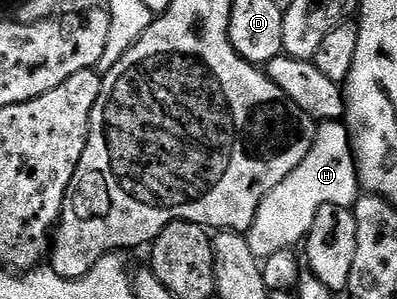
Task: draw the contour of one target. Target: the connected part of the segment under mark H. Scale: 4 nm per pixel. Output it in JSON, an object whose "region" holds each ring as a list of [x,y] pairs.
{"region":[[[343,121],[320,122],[314,130],[311,147],[301,161],[266,196],[245,236],[249,249],[264,261],[277,251],[291,249],[311,232],[317,211],[329,204],[354,208],[361,196],[359,174],[352,154],[350,133]]]}

